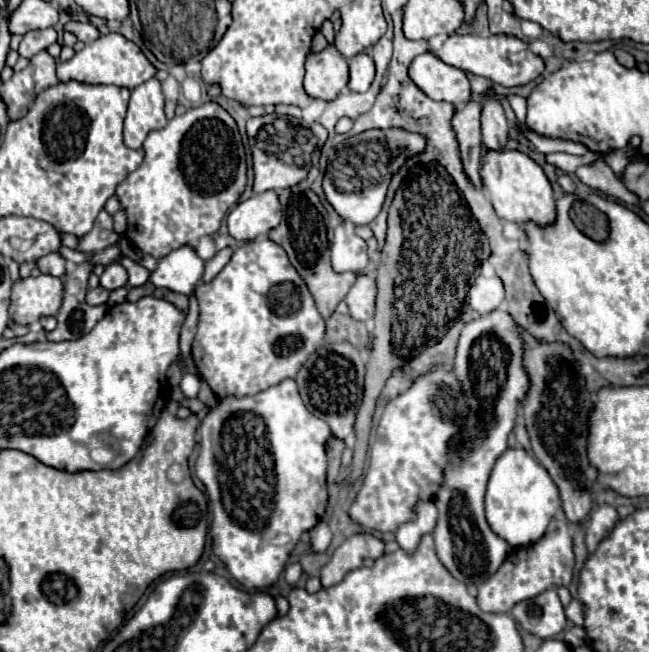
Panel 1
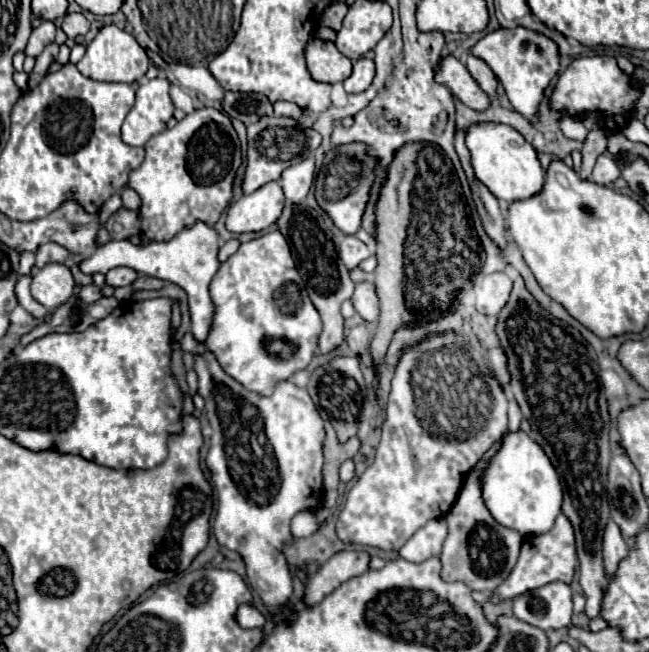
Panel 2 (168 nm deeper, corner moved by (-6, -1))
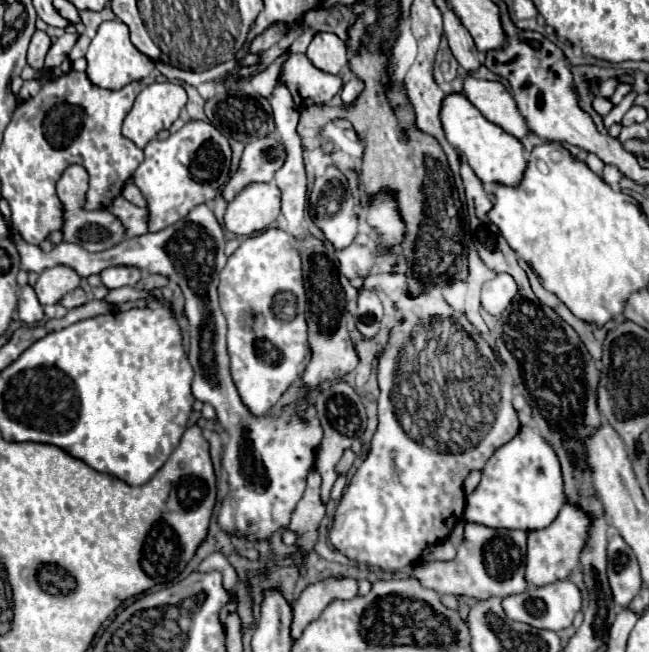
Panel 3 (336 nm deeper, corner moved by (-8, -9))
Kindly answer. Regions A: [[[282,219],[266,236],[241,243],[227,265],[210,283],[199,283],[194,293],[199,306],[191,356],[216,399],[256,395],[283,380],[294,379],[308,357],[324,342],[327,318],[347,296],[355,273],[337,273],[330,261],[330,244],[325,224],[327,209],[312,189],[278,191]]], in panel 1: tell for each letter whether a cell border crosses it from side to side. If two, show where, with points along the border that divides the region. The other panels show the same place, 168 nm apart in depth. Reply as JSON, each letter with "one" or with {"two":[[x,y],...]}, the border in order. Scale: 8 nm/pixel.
{"A":{"two":[[267,235],[284,250],[292,266],[306,285],[314,300],[316,309],[325,320]]}}

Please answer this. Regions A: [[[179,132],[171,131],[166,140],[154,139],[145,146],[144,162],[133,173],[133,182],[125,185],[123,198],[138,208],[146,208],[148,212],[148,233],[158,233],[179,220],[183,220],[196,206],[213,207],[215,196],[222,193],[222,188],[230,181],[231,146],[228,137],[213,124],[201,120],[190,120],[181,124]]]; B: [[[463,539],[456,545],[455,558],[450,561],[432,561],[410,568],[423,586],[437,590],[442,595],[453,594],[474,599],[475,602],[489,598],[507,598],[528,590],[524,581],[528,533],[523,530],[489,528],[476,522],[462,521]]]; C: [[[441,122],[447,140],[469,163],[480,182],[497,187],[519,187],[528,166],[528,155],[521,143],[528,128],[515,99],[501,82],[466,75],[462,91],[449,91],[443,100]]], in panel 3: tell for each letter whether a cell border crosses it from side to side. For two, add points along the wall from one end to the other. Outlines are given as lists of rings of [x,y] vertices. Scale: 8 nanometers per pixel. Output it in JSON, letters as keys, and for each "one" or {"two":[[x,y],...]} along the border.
{"A":{"two":[[132,182],[144,198],[146,207]]},"B":"one","C":{"two":[[461,91],[490,121],[500,125],[520,141]]}}

